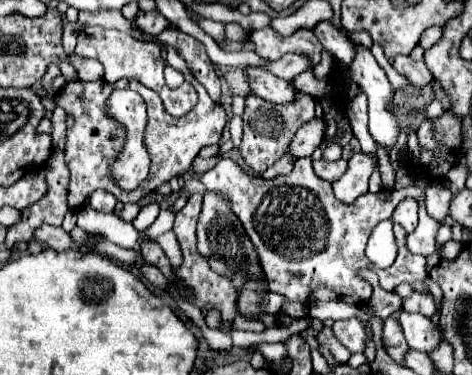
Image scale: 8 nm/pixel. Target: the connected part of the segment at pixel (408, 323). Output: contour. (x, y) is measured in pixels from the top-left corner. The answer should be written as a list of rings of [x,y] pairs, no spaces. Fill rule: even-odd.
[[[401,312],[399,322],[403,326],[403,334],[407,338],[407,344],[413,350],[421,352],[433,352],[445,338],[441,336],[441,326],[435,324],[429,316],[419,316],[411,312]]]

